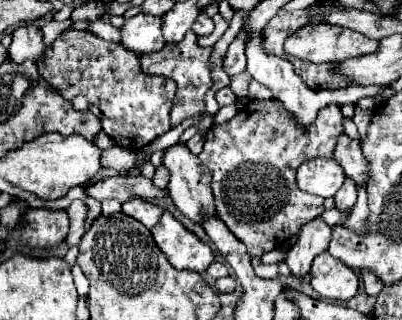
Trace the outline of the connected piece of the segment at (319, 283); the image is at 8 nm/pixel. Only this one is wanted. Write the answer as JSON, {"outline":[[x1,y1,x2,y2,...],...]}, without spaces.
{"outline":[[323,252,313,260,311,286,323,298,347,302,357,294,359,276,355,274,355,270,341,264,341,260,329,256,329,252]]}

